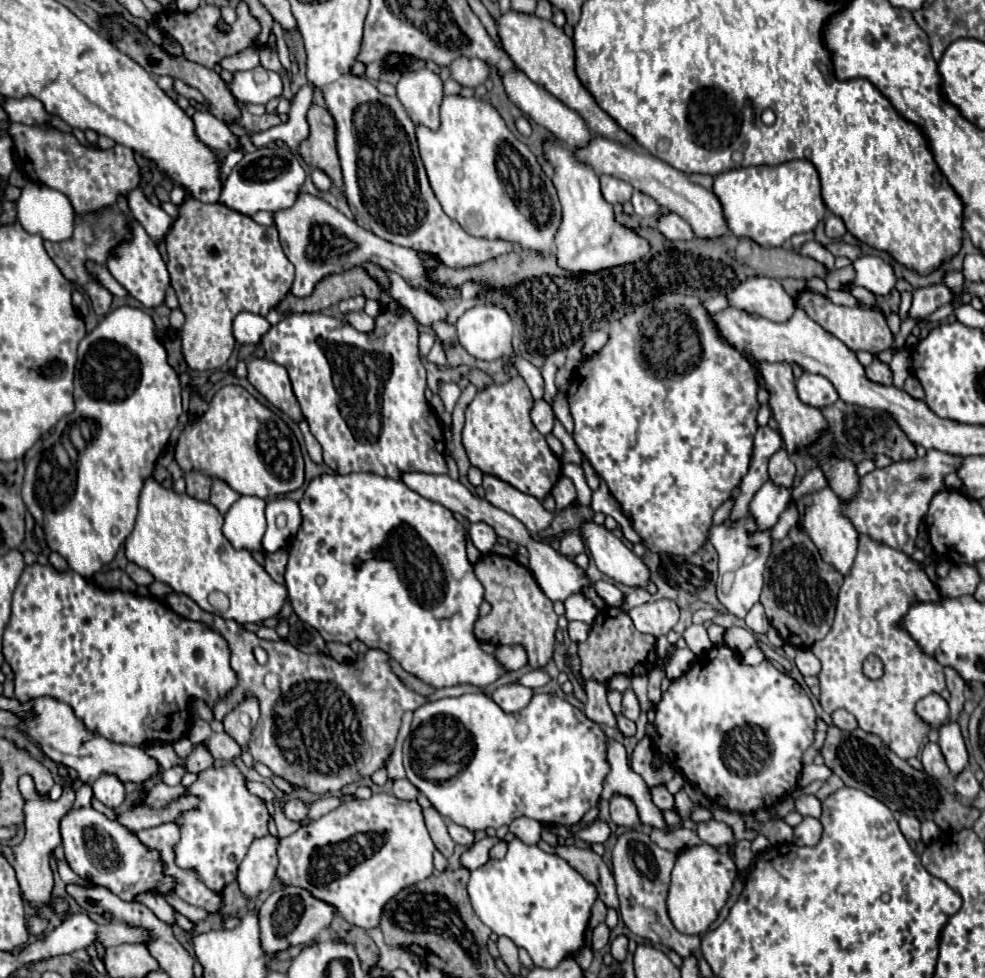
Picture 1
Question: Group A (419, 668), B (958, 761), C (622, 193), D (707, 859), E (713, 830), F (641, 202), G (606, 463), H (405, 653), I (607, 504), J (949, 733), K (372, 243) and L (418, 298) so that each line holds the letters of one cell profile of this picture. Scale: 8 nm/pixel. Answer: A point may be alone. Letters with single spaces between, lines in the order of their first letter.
A H
B J
C
D
E
F
G
I
K
L

